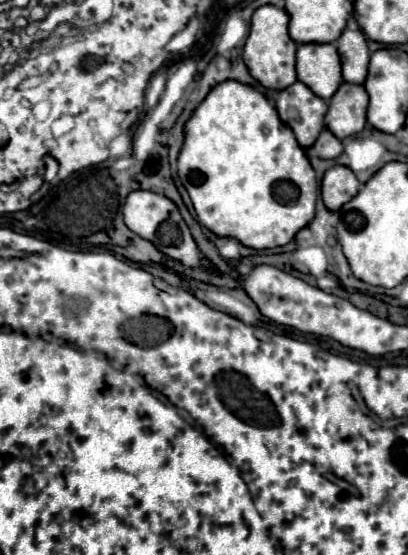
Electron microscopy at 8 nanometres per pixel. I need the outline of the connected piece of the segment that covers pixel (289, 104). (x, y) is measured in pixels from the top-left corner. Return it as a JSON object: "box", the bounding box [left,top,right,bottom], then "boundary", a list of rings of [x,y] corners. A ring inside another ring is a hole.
{"box":[276,82,328,148],"boundary":[[[294,82],[278,94],[276,110],[280,120],[294,130],[298,144],[302,148],[310,148],[324,130],[324,114],[328,104],[320,96],[312,94],[312,90],[308,90],[302,82]]]}

